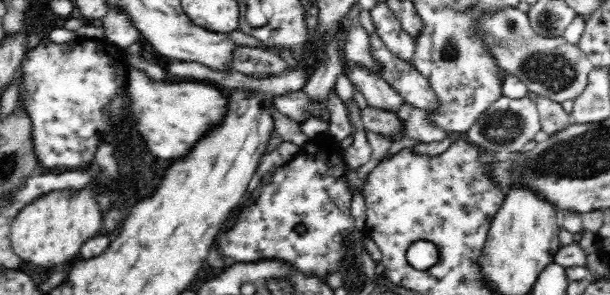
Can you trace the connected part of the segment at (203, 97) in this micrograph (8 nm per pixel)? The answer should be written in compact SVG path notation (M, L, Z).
M131 69L131 89L127 97L131 101L131 117L137 123L137 131L145 137L147 147L155 157L175 159L185 157L193 145L207 135L215 125L221 125L227 115L227 97L213 83L165 83L151 81L145 73Z

